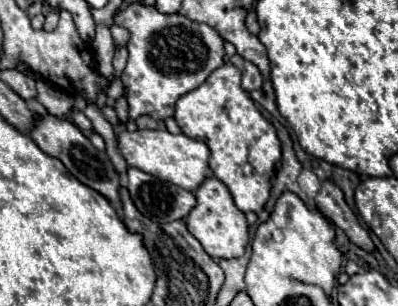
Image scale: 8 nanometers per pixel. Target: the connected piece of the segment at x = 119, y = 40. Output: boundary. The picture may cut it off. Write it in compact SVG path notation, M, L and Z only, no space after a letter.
M112 25L112 27L110 27L110 33L112 33L112 39L114 39L114 45L116 45L116 47L122 47L122 45L126 45L126 43L128 43L130 33L128 33L124 27Z

